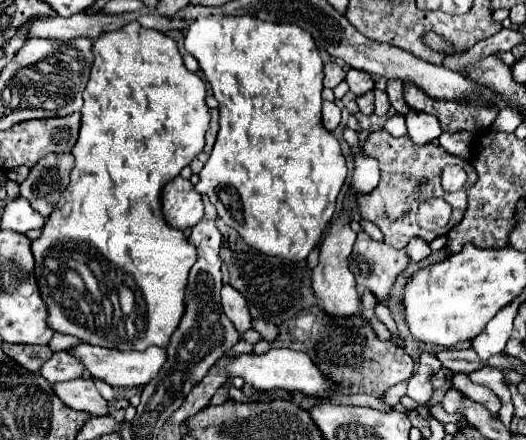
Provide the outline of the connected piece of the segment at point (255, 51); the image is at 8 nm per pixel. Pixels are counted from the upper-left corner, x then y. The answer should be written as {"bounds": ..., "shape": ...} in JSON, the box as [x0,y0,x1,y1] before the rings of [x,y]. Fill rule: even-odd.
{"bounds":[184,16,348,262],"shape":[[[206,16],[206,18],[196,18],[190,24],[190,28],[186,30],[184,48],[198,60],[204,80],[210,84],[212,96],[218,100],[218,112],[220,112],[218,138],[216,138],[216,144],[214,144],[214,150],[212,150],[208,162],[204,164],[204,168],[200,172],[200,182],[196,184],[196,190],[200,194],[208,194],[212,204],[218,210],[218,216],[230,228],[234,228],[248,246],[252,246],[260,254],[268,254],[268,256],[276,256],[276,258],[284,258],[284,260],[292,260],[292,262],[306,260],[308,254],[322,240],[322,232],[326,230],[330,218],[336,212],[336,198],[338,198],[338,194],[346,182],[346,176],[348,176],[346,160],[342,156],[338,140],[322,126],[322,116],[320,116],[322,96],[320,94],[322,94],[324,72],[322,72],[322,60],[320,60],[316,44],[312,42],[312,36],[308,36],[308,32],[300,30],[298,26],[260,22],[258,18],[250,18],[250,16]]]}

